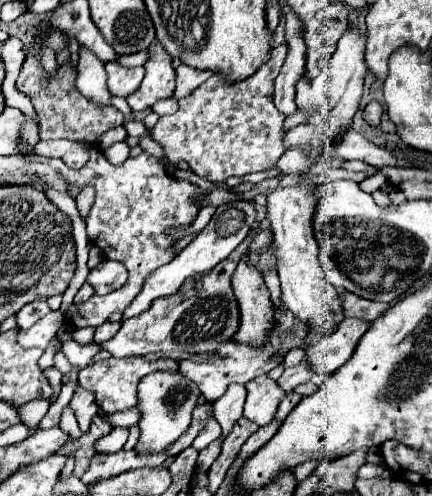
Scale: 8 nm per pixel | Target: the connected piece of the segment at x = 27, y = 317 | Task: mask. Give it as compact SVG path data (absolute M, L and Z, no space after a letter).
M38 299L38 301L30 301L26 303L18 313L16 313L16 325L18 329L30 329L38 319L42 319L44 315L50 313L50 307L46 303L48 299Z

